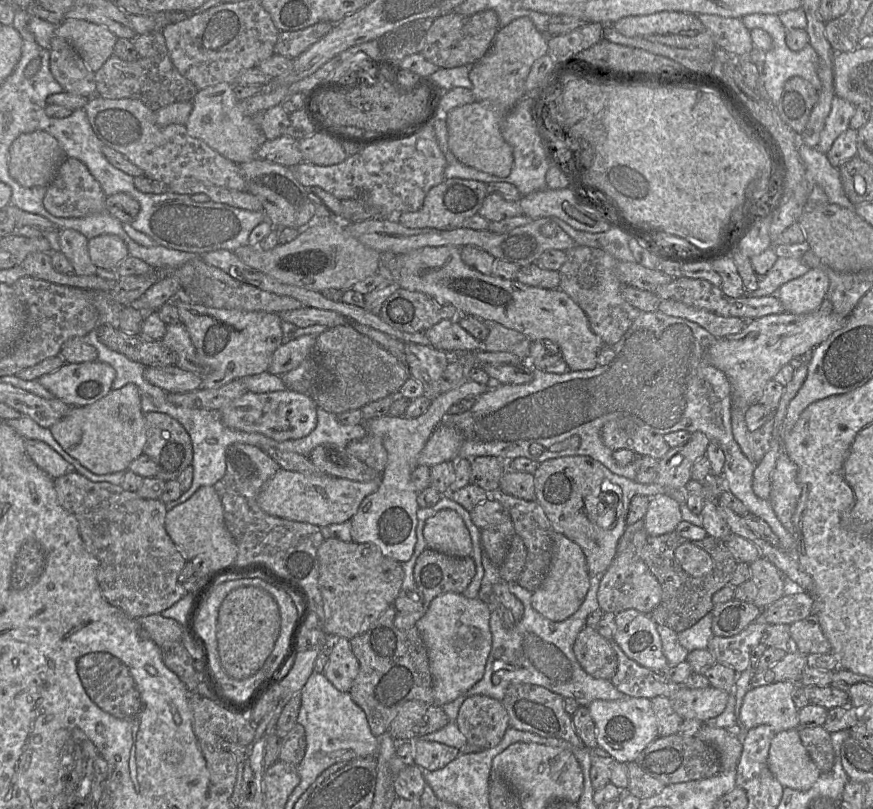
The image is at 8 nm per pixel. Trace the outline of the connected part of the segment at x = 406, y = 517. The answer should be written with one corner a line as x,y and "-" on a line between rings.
468,378
456,389
432,398
428,410
417,418
387,415
363,422
366,433
369,432
381,438
387,451
387,464
381,474
381,483
377,491
362,500
356,514
350,520
352,542
372,543
381,550
383,555
399,563
404,563
411,558
417,541
419,506
418,493
412,489
410,478
417,466
418,456
436,427
448,415
449,409
468,396
481,396
487,387

